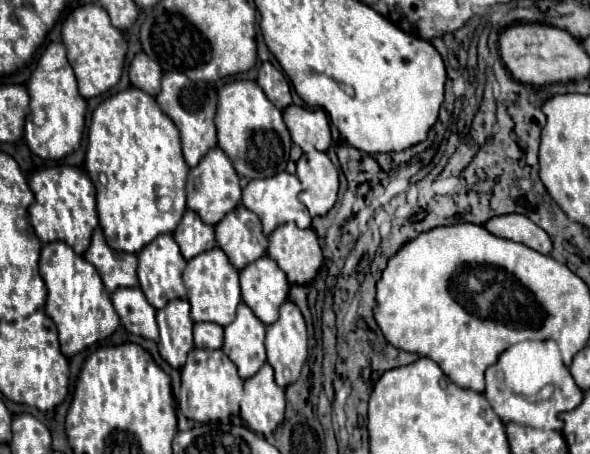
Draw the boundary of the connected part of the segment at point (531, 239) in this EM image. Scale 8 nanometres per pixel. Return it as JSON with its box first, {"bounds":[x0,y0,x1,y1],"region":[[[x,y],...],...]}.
{"bounds":[484,214,552,254],"region":[[[524,214],[494,216],[484,226],[486,226],[488,232],[492,232],[500,238],[508,238],[508,240],[526,244],[528,248],[532,248],[540,254],[550,254],[552,252],[550,236]]]}

